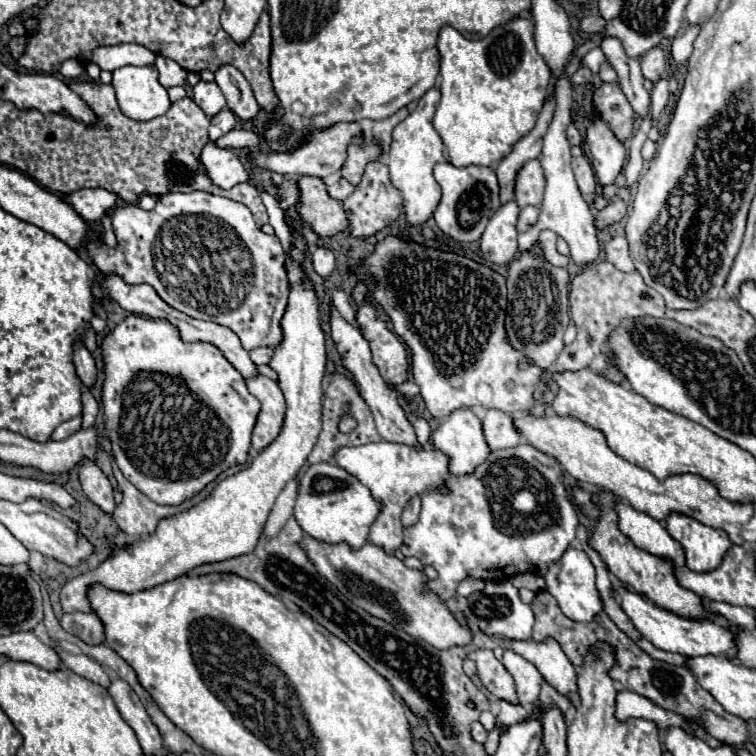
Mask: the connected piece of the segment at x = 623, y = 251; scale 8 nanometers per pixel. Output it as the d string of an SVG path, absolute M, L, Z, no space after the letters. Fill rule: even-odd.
M615 235L611 237L607 243L605 243L605 255L607 255L607 261L611 261L619 271L625 271L625 273L631 273L635 271L635 265L629 257L629 245L627 245L627 239L625 235Z

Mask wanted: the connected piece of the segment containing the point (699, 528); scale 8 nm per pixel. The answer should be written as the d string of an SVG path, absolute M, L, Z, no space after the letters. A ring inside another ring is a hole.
M683 513L667 517L667 531L683 545L687 567L699 573L719 567L725 551L733 545L725 531L707 527Z

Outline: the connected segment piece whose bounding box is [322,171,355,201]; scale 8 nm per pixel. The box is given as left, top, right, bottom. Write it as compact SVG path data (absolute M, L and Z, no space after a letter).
M340 171L322 179L327 186L327 193L335 199L335 201L343 201L349 193L353 193L353 185L349 181L345 181L341 177Z

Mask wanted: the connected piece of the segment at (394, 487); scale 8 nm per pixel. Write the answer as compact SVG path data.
M389 441L367 443L359 447L341 447L335 455L335 463L355 475L365 487L369 487L373 497L383 505L377 521L371 525L369 539L377 547L383 547L383 551L387 551L389 555L393 555L403 545L401 513L409 499L415 495L421 497L427 491L447 493L447 475L451 475L449 461L451 459L439 449L415 449Z

